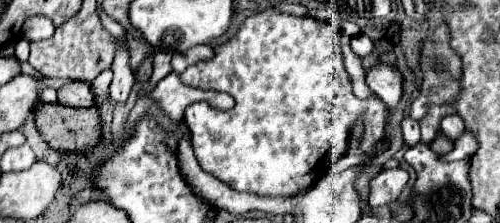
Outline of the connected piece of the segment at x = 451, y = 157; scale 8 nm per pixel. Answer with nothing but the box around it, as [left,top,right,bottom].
[439,131,477,161]

